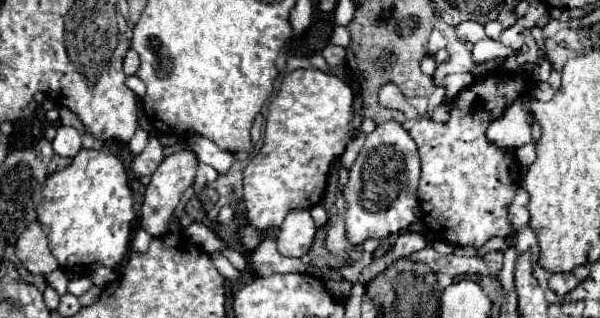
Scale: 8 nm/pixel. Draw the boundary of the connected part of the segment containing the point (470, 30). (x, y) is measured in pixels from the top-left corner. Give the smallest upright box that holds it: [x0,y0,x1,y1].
[457,21,485,43]

